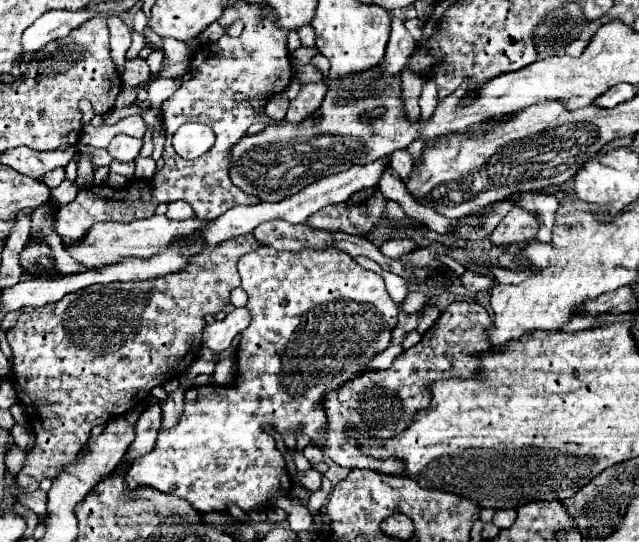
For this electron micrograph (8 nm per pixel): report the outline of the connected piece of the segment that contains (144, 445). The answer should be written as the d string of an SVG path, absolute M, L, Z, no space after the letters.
M155 403L151 407L147 407L137 423L135 423L135 441L133 441L133 447L129 449L129 453L125 455L123 461L129 461L141 453L149 453L149 449L153 447L155 439L157 439L157 431L161 427L161 417L163 417L163 411L161 411L161 405Z

